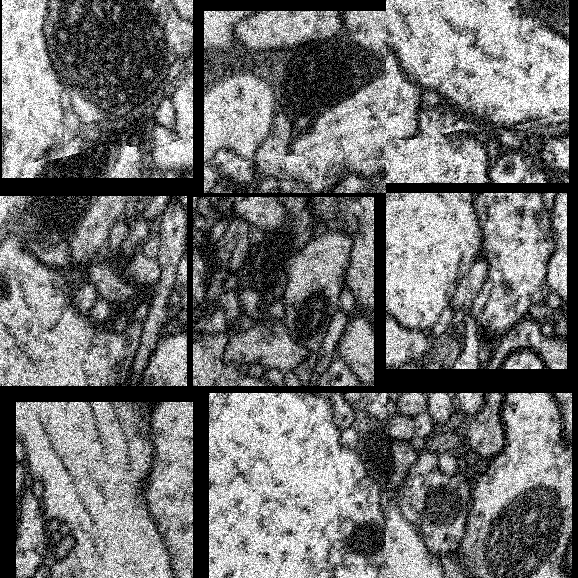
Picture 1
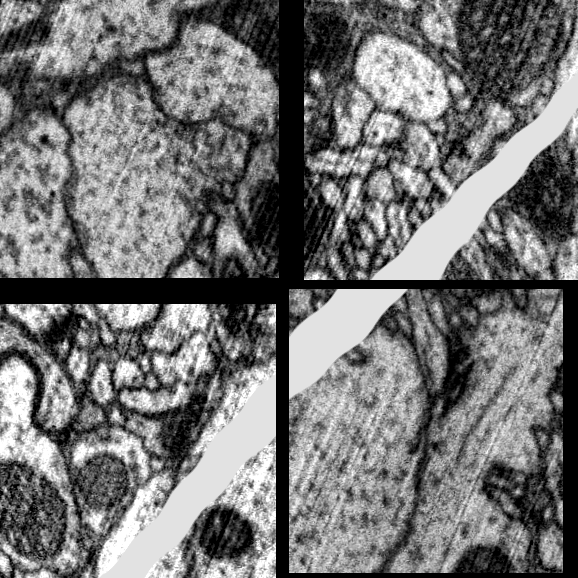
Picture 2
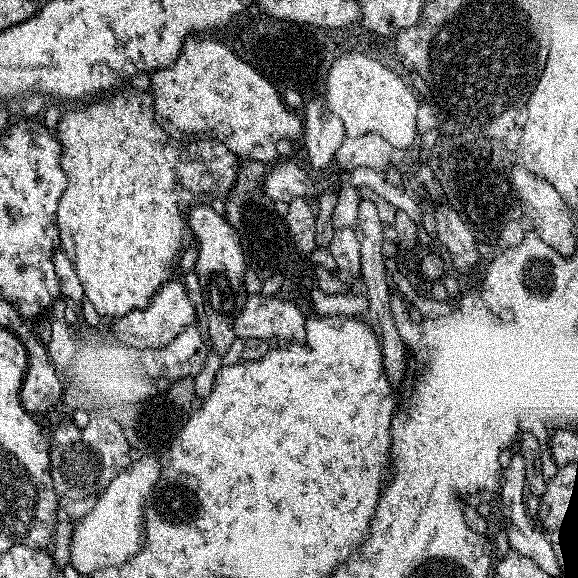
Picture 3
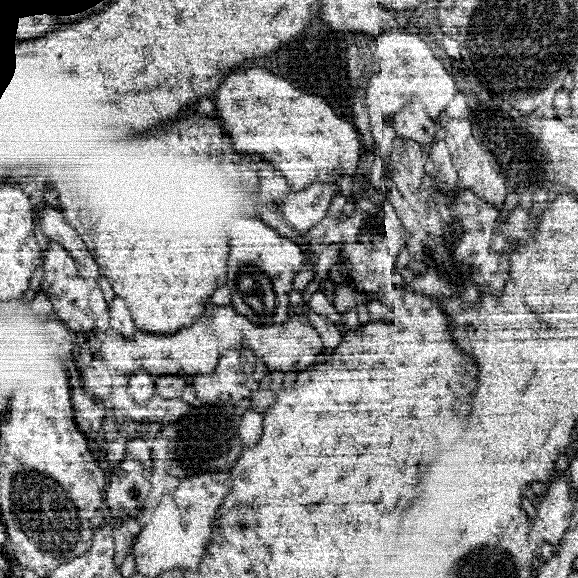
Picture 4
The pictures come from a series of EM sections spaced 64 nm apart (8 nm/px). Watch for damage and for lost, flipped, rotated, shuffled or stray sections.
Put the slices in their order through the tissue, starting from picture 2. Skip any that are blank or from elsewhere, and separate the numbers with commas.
2, 3, 1, 4

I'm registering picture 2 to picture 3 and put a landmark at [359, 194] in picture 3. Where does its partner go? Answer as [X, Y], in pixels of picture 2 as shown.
[389, 164]

